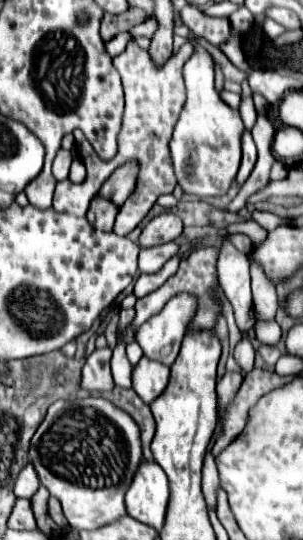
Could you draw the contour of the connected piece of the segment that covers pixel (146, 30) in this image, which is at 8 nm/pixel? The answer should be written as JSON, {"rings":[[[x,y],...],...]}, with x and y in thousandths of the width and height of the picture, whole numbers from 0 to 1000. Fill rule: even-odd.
{"rings":[[[495,35],[459,46],[432,50],[432,54],[426,54],[426,61],[432,61],[439,69],[482,67],[502,70],[515,54],[518,54],[518,43],[512,35]]]}

